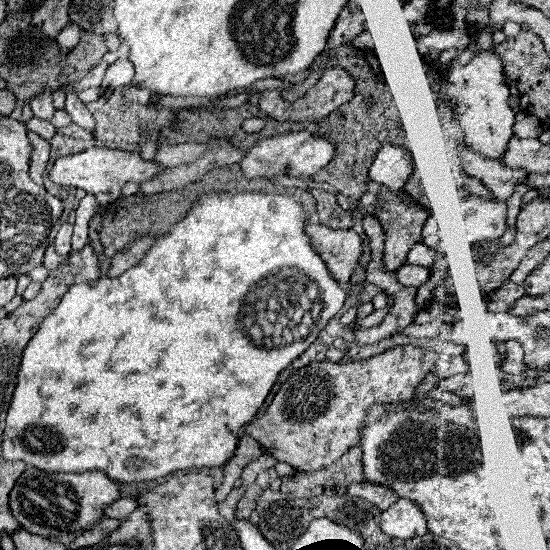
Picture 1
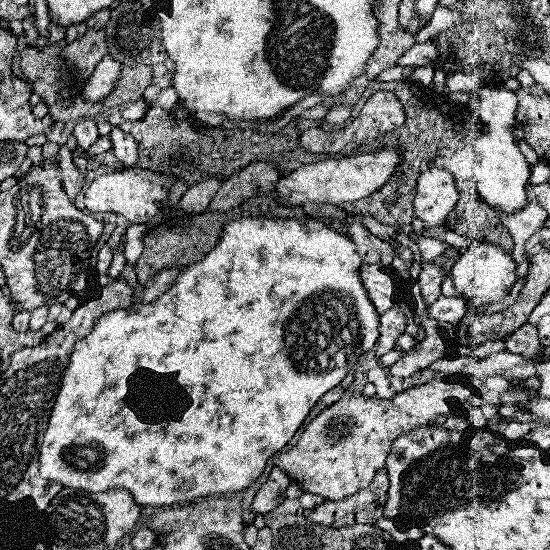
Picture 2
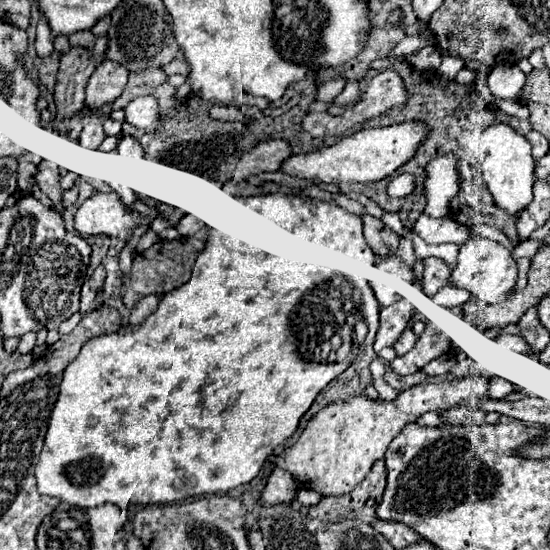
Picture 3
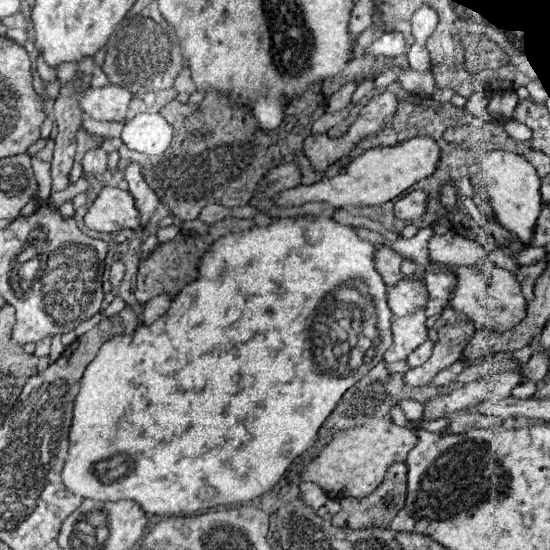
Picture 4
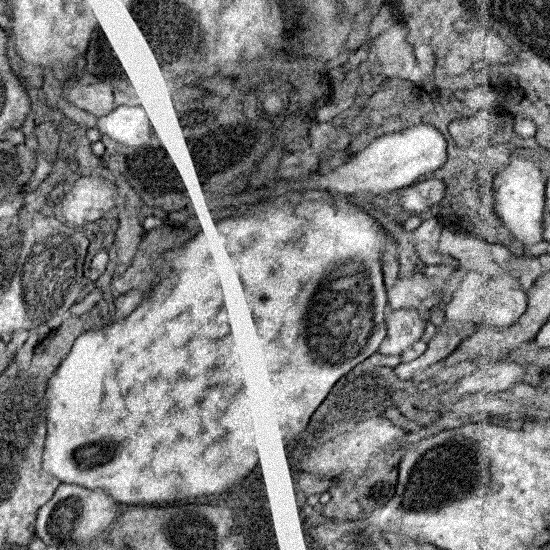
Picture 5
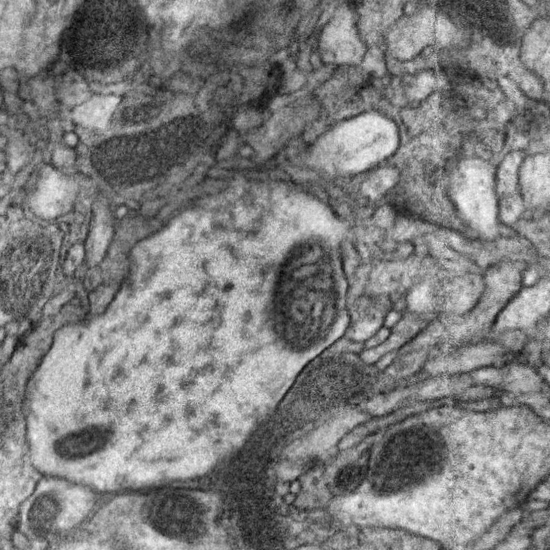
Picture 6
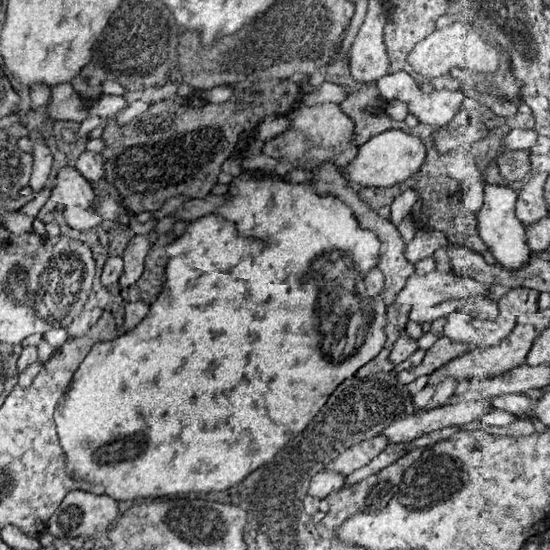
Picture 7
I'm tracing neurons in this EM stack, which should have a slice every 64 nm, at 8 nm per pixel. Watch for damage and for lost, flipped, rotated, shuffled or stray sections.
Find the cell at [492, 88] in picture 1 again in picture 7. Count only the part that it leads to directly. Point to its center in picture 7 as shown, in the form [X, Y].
[504, 236]

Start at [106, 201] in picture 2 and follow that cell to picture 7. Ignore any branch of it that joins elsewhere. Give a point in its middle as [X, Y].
[72, 196]

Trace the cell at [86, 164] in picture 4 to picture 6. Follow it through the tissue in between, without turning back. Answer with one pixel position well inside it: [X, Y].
[63, 157]

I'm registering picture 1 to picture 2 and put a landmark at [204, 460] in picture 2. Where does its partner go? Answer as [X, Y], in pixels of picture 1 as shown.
[174, 434]

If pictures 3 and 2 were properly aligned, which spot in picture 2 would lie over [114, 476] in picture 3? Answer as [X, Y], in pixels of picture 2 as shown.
[120, 459]

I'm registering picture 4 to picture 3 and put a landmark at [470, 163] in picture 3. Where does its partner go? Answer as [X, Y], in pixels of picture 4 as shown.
[474, 180]

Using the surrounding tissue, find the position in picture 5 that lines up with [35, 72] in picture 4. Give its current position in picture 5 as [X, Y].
[20, 60]

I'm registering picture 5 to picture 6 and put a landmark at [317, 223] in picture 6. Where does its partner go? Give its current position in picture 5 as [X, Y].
[360, 234]

